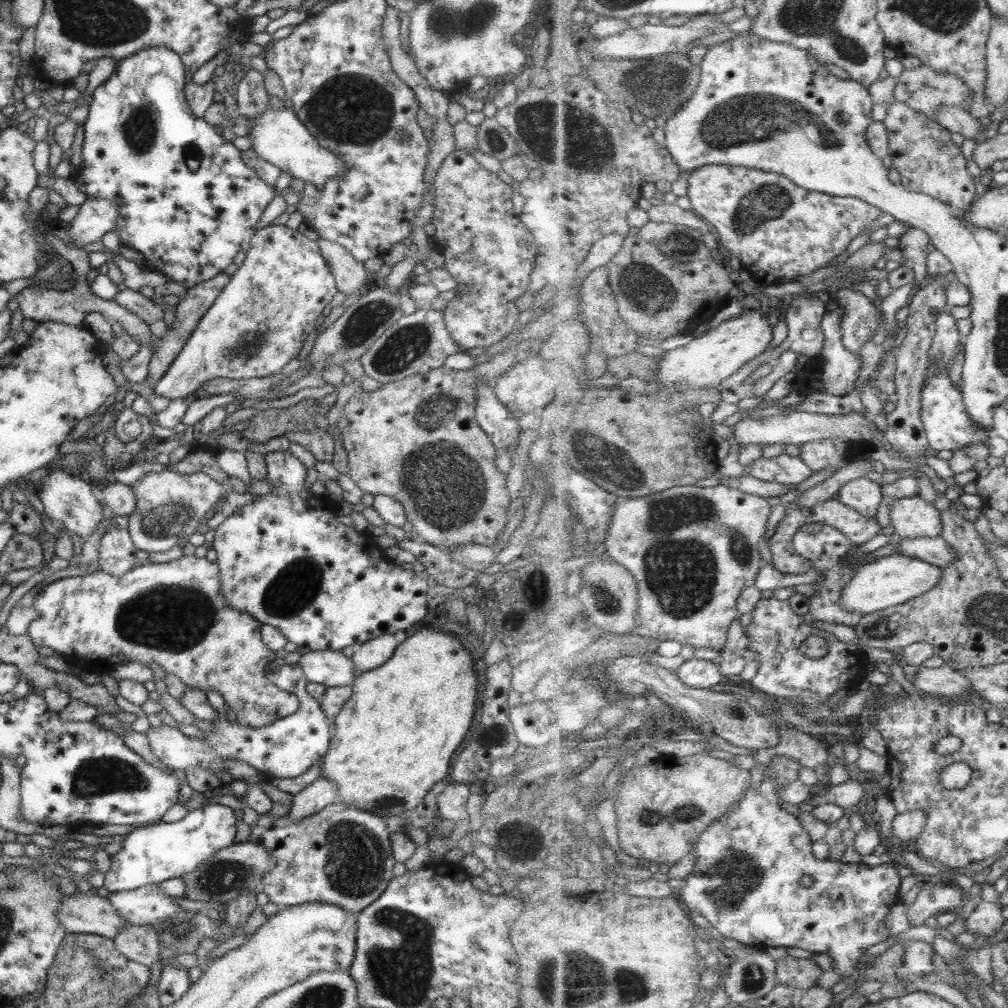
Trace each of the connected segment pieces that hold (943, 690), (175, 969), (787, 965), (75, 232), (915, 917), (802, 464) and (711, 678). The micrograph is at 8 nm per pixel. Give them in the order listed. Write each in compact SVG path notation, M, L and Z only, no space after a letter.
M949 664L938 668L917 667L913 685L929 695L963 696L972 693L971 682Z
M176 962L173 965L165 965L156 985L160 1006L169 1006L177 1002L189 987L187 969L183 969Z
M787 955L776 961L776 979L778 984L797 989L810 989L815 986L823 970L811 958L794 958Z
M86 198L69 223L66 234L79 248L84 244L100 241L103 234L115 230L117 208L118 206L109 200Z
M947 882L940 885L919 884L920 890L915 902L906 905L907 918L911 926L923 926L925 918L936 917L942 912L955 912L967 898L958 887L950 887Z
M781 454L756 460L746 467L745 474L754 476L765 485L796 485L813 476L813 469L799 455Z
M696 657L684 661L677 674L685 685L694 688L710 689L726 681L719 672L718 663Z

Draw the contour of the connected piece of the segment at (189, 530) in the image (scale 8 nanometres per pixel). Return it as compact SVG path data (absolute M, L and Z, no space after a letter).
M168 468L160 472L147 472L130 487L135 506L127 515L126 531L133 546L148 553L165 552L201 530L201 518L205 512L212 510L220 498L224 500L231 490L226 477L212 478L199 470L193 474L181 474Z

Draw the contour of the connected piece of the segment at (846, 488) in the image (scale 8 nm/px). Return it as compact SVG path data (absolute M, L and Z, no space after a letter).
M867 477L856 478L844 484L839 492L839 500L865 516L876 518L879 505L886 499L882 490L880 483Z

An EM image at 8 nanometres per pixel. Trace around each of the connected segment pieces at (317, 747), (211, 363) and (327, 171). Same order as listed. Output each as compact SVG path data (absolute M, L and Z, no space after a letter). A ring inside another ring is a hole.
M284 664L277 666L273 674L268 674L268 682L277 690L288 691L300 702L298 709L289 716L278 718L260 727L242 727L235 721L228 719L228 706L219 693L205 691L209 706L216 710L216 717L212 720L215 731L205 732L205 737L197 740L185 737L176 728L162 724L158 727L149 727L144 733L147 739L149 752L157 758L163 766L172 770L183 770L187 773L194 766L205 768L215 774L215 771L228 772L223 761L236 759L249 764L262 772L266 780L270 778L295 778L303 774L309 766L325 755L331 739L332 728L326 721L318 701L311 698L306 692L305 680L301 668L296 664Z
M272 224L258 229L253 233L251 248L245 256L247 258L199 319L195 330L186 339L165 374L154 382L151 390L155 396L173 401L193 393L202 382L211 378L239 381L241 378L261 378L276 374L289 360L296 358L307 334L317 328L315 318L337 294L333 276L320 255L316 241L307 239L297 229Z
M268 109L255 119L249 120L250 126L247 136L251 138L251 149L257 157L268 162L283 174L311 183L314 188L322 188L328 180L341 175L345 171L345 164L341 156L329 152L319 146L315 138L305 129L305 126L295 117L292 110Z

